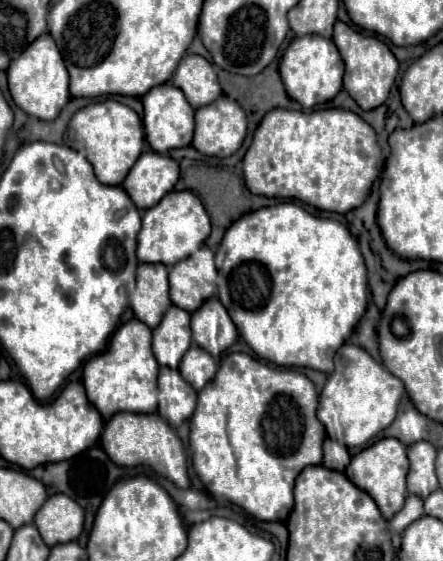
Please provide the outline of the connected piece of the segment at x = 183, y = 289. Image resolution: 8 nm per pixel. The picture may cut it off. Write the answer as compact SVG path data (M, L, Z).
M202 246L194 256L168 268L170 276L170 300L186 312L194 312L204 300L216 292L216 266L214 252Z

